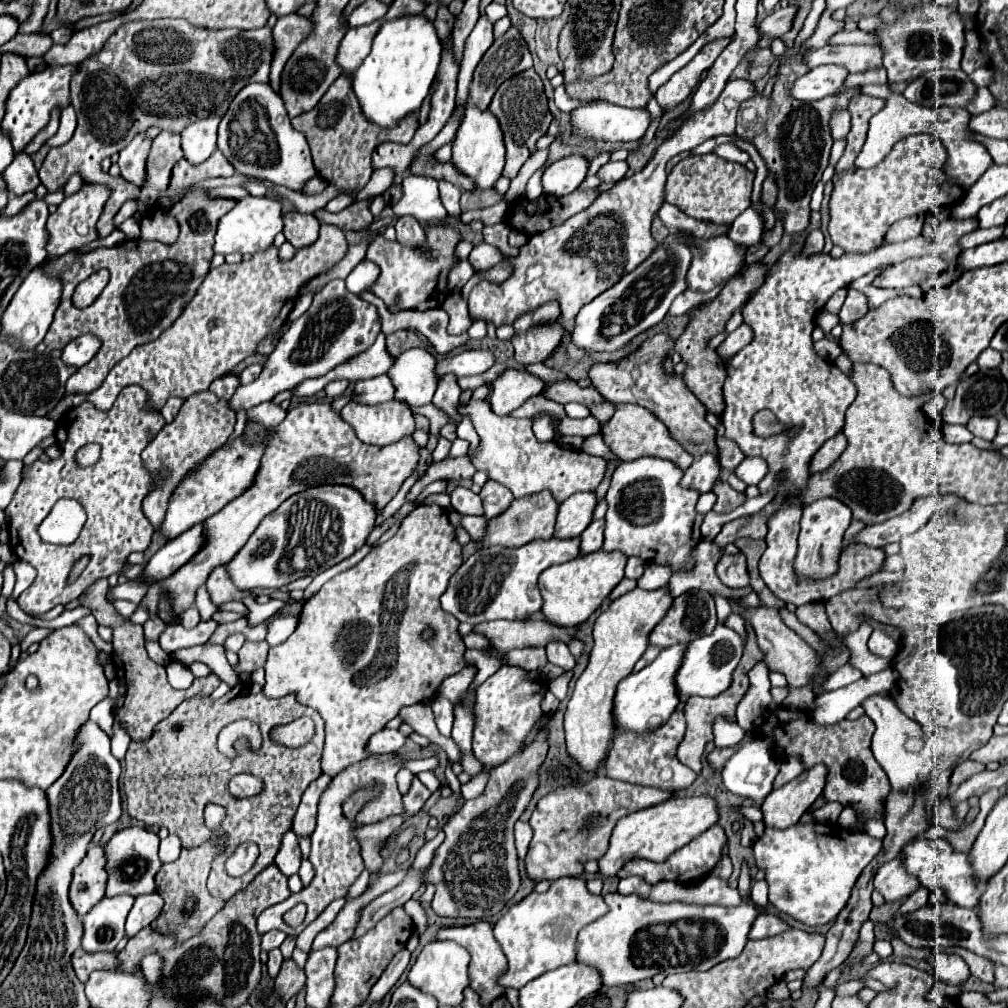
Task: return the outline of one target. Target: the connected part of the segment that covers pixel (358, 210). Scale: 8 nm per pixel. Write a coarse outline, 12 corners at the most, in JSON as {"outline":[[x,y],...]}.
{"outline":[[368,200],[354,202],[350,210],[330,214],[318,210],[320,222],[340,230],[364,230],[374,220]]}

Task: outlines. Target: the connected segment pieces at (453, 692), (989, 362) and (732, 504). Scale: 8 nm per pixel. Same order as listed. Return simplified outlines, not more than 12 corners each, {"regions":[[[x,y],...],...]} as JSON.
{"regions":[[[466,666],[446,678],[440,696],[456,704],[466,696],[476,670]],[[986,348],[978,356],[982,368],[998,368],[1000,352]],[[716,480],[714,512],[730,512],[746,500],[726,480]]]}

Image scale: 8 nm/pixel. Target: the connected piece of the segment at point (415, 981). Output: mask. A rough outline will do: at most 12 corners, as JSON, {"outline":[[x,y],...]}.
{"outline":[[436,940],[408,982],[440,1006],[460,1006],[470,954]]}

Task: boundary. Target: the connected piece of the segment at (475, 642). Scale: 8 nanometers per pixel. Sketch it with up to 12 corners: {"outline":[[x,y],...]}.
{"outline":[[484,634],[464,636],[467,649],[488,650],[492,644]]}

